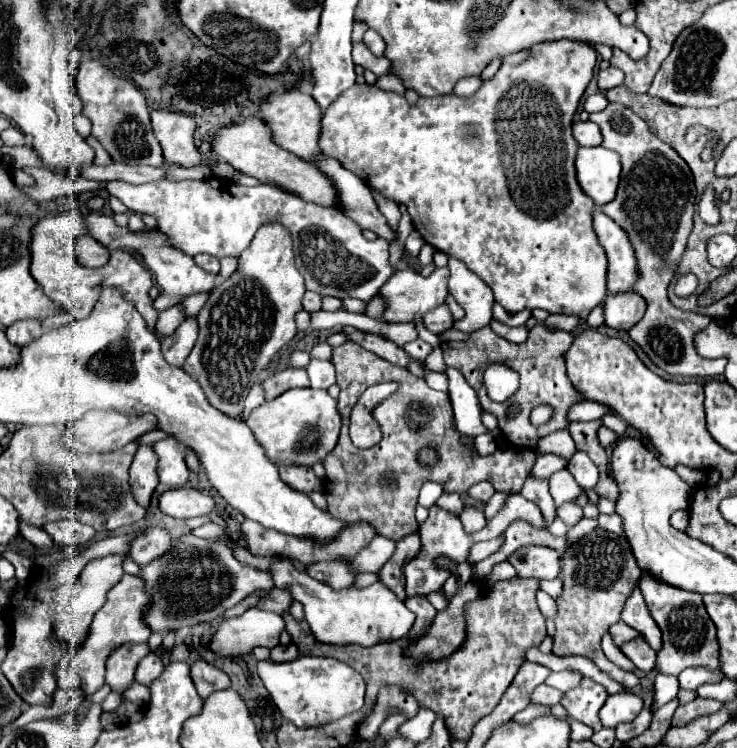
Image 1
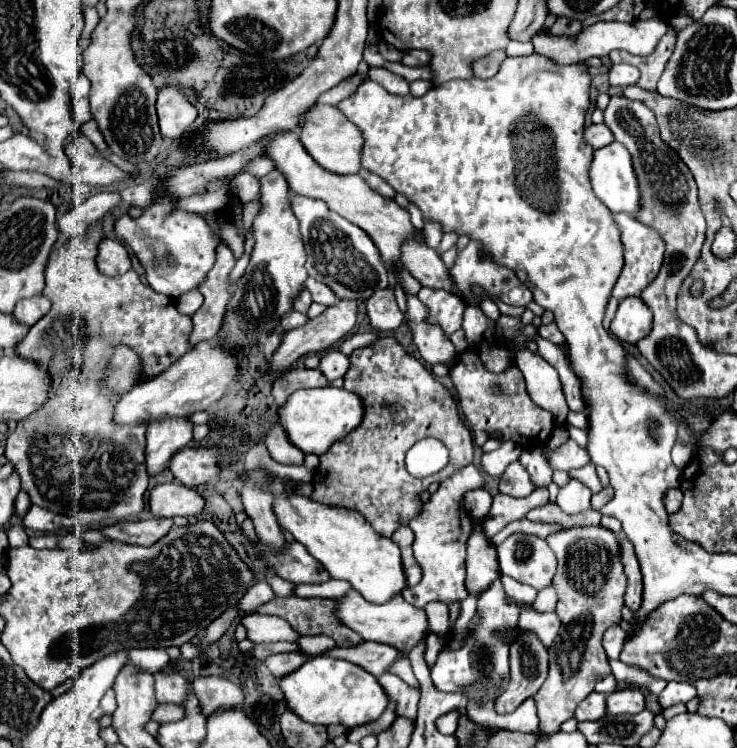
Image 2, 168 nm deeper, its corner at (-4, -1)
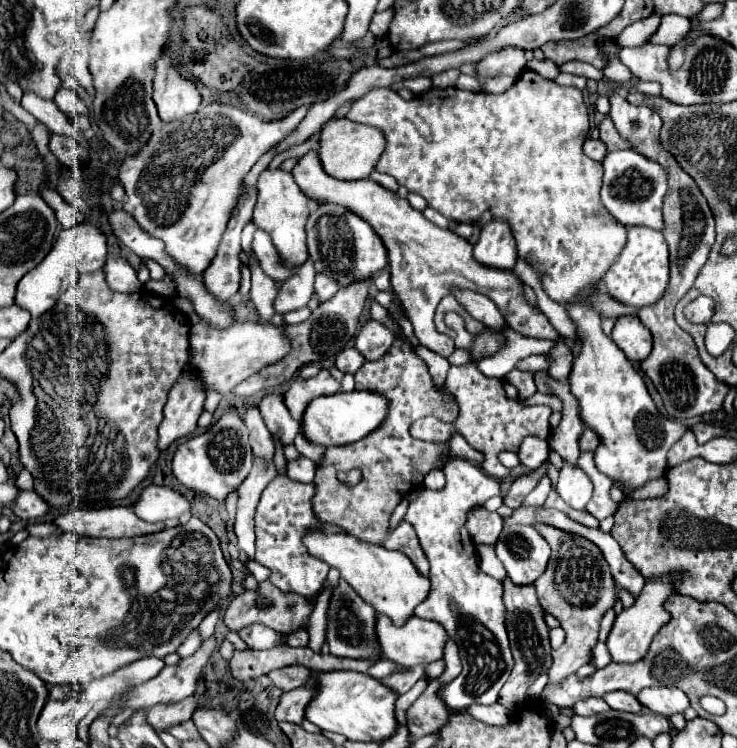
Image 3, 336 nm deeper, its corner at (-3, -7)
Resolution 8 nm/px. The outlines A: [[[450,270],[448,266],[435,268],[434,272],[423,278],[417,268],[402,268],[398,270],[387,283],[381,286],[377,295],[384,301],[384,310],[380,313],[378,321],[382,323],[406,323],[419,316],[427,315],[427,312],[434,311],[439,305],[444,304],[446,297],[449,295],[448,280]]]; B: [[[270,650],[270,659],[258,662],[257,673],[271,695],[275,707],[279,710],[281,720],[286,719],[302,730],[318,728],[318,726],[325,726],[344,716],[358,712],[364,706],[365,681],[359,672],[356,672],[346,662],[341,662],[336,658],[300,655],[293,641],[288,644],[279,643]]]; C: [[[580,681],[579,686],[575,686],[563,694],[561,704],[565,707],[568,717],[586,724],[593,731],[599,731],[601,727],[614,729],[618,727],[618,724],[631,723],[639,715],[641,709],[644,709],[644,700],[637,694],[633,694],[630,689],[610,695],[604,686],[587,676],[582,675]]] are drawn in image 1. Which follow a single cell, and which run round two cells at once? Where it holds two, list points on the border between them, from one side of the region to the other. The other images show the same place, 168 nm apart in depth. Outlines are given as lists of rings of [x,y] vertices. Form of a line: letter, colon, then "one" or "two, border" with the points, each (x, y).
A: one
B: two, border (300, 655), (288, 661), (273, 661), (269, 659)
C: two, border (609, 694), (598, 712), (598, 718), (602, 726)

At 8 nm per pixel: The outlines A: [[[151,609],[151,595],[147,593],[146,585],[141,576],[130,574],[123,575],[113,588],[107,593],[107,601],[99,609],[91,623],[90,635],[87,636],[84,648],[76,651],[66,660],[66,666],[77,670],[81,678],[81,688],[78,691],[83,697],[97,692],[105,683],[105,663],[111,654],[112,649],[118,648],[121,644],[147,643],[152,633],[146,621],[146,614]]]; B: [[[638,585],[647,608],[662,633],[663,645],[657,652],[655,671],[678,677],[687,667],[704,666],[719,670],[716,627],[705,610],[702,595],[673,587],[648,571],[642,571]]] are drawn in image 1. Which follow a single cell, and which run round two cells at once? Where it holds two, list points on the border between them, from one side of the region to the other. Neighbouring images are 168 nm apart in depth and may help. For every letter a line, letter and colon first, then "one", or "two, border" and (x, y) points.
A: one
B: one

